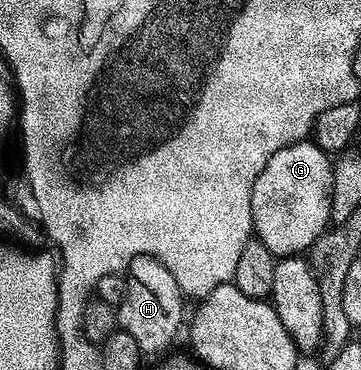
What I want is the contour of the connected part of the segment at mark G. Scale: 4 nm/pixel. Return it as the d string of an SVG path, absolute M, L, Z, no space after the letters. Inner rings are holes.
M311 139L281 147L265 163L257 183L253 183L251 227L257 240L265 243L275 258L306 254L312 243L327 232L332 224L334 170L332 158Z

